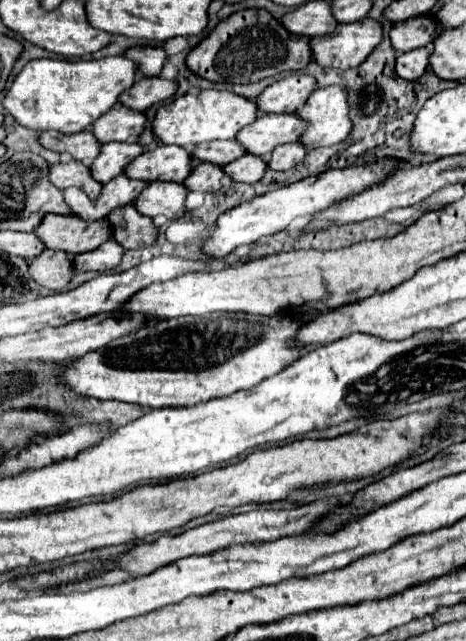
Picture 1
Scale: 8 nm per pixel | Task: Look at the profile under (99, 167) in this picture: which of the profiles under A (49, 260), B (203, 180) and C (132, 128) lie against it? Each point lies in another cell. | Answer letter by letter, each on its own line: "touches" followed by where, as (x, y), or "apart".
A: apart
B: apart
C: touches (119, 141)

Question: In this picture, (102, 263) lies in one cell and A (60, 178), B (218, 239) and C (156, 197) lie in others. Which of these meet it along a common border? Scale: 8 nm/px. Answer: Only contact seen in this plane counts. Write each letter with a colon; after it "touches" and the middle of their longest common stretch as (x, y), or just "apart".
A: apart
B: apart
C: apart

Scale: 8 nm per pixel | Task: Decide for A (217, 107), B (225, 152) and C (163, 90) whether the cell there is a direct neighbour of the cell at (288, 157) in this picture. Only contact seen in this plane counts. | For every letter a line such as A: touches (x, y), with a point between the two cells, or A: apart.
A: apart
B: apart
C: apart

